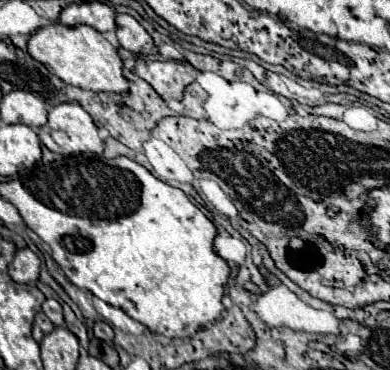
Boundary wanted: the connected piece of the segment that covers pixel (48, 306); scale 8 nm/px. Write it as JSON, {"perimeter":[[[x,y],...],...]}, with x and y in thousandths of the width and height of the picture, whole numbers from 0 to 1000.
{"perimeter":[[[115,811],[110,822],[110,843],[121,849],[121,859],[141,876],[141,881],[162,881],[167,865],[162,865],[162,832],[146,811]]]}

